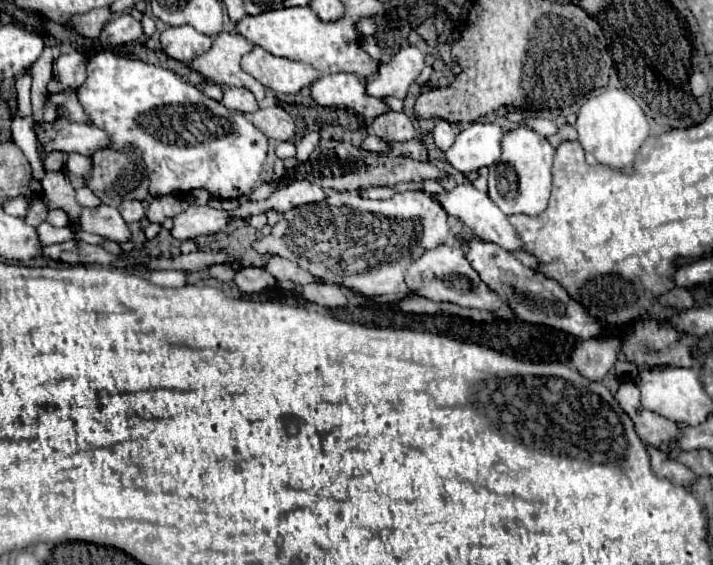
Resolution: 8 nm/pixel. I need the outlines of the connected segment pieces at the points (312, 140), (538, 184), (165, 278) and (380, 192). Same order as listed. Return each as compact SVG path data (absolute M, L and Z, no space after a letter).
M316 129L306 131L306 135L302 137L302 141L296 145L296 149L298 149L296 159L298 159L298 163L302 163L302 161L306 161L306 159L310 157L310 153L316 149L318 141L320 141L320 135L318 135L318 131L316 131Z
M516 127L502 137L502 155L496 165L490 167L488 177L488 197L506 213L524 213L524 215L540 215L550 199L552 189L552 157L554 147L546 137L538 135L530 127Z
M152 271L150 281L160 287L180 287L186 285L186 273L184 271Z
M372 187L372 189L364 191L364 195L373 200L386 200L396 195L396 189L392 189L392 187Z

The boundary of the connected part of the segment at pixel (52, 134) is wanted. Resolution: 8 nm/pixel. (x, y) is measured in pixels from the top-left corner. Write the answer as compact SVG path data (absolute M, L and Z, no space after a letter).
M60 117L56 123L44 123L42 127L36 125L34 131L38 137L38 153L42 159L50 151L76 151L82 155L94 155L98 149L112 147L112 141L104 129L74 123L64 117Z

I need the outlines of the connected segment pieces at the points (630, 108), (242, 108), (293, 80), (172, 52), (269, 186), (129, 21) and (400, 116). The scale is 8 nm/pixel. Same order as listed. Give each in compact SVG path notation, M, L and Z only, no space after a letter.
M602 87L590 92L576 119L578 141L586 153L592 153L602 165L610 165L628 173L632 169L636 151L650 135L650 125L642 107L624 89Z
M228 87L228 89L224 89L224 101L222 103L228 109L240 111L240 113L254 113L256 109L260 109L254 93L248 91L248 89L242 89L242 87Z
M258 45L252 47L252 53L242 57L240 65L248 75L276 93L298 93L320 77L320 71L312 65L276 57Z
M180 25L180 27L166 27L160 33L160 43L168 57L178 59L182 63L190 63L194 57L210 49L212 37L198 33L190 25Z
M264 181L262 185L258 185L258 187L252 191L250 201L262 201L262 199L270 197L270 195L274 193L274 189L276 189L276 183L272 183L272 181Z
M124 13L120 17L114 17L106 23L106 27L100 33L100 43L102 45L120 45L120 43L130 43L138 35L142 35L142 25L136 21L130 13Z
M388 111L382 113L380 117L376 117L370 125L370 131L382 139L388 141L410 141L416 137L416 127L414 127L414 119L408 117L406 113L398 113L398 111Z

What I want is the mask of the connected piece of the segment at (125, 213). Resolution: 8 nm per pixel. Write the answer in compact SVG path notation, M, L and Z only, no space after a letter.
M122 201L120 207L118 207L120 215L124 217L126 223L132 223L132 221L140 221L144 217L144 207L140 201Z

